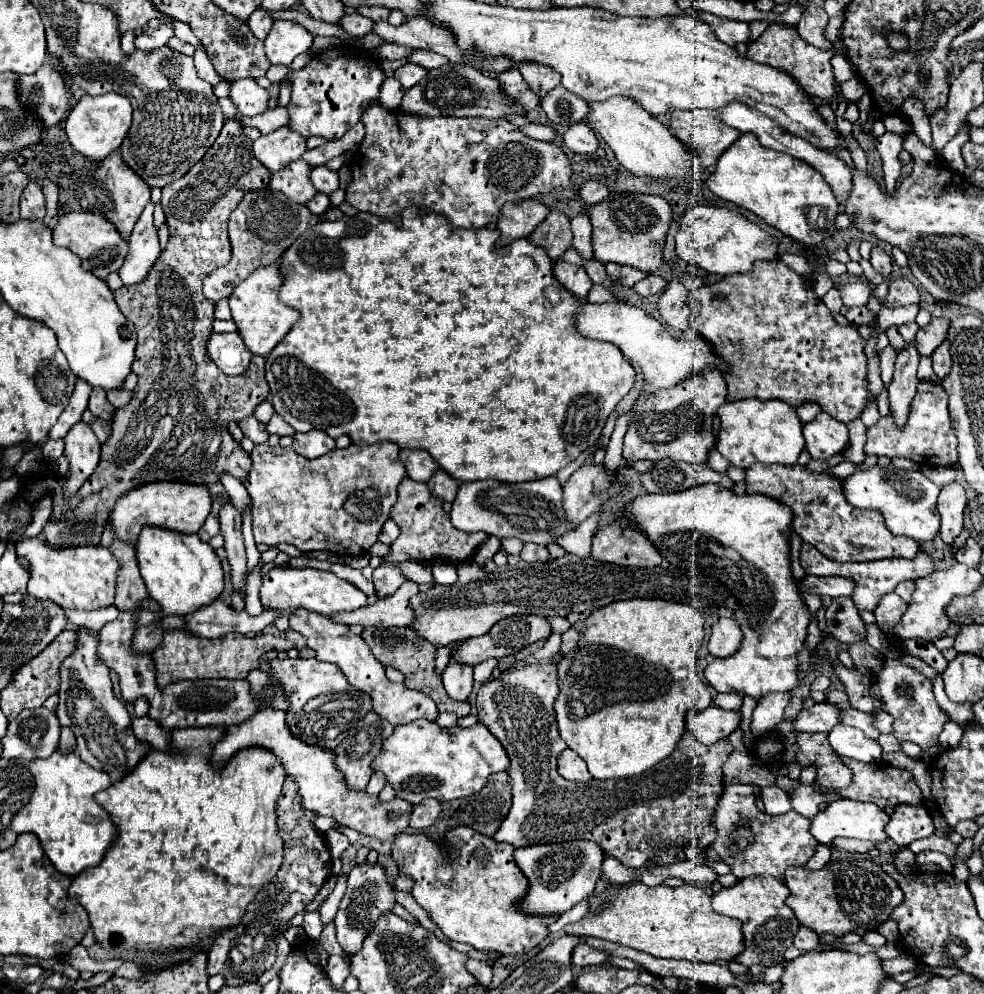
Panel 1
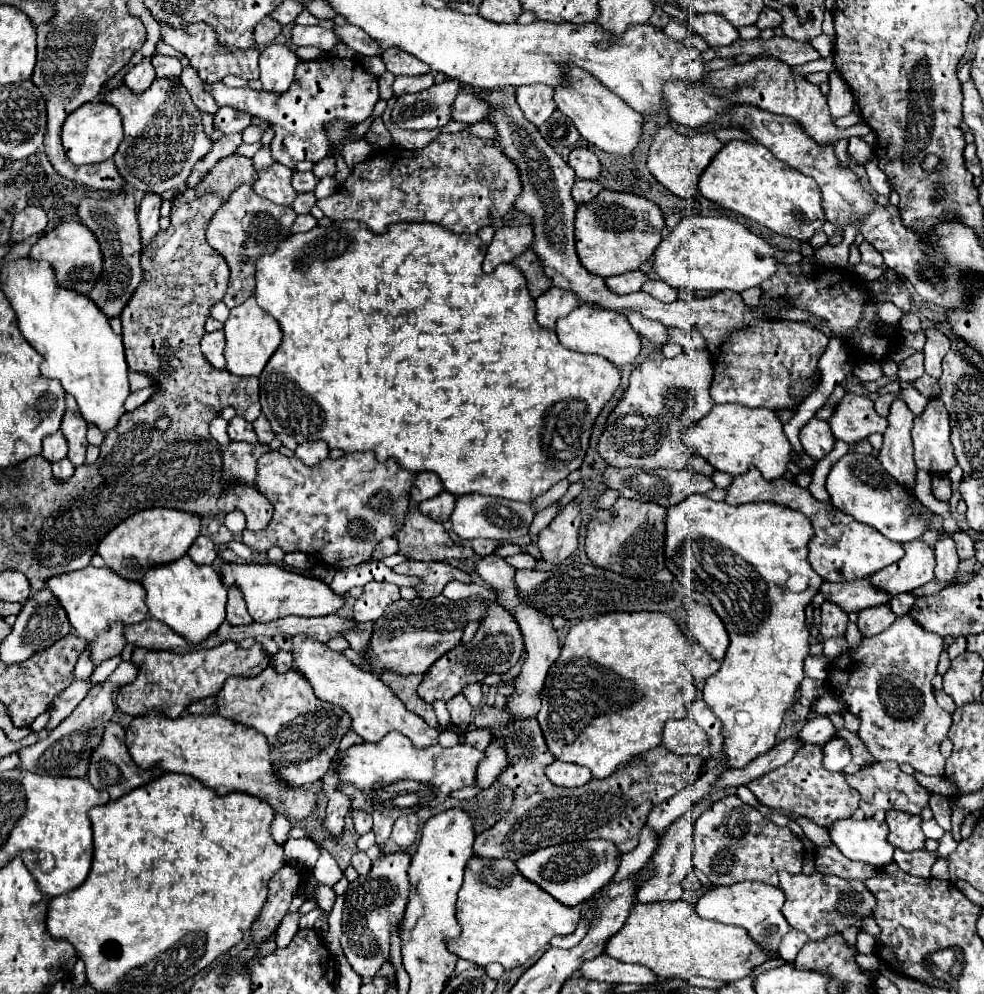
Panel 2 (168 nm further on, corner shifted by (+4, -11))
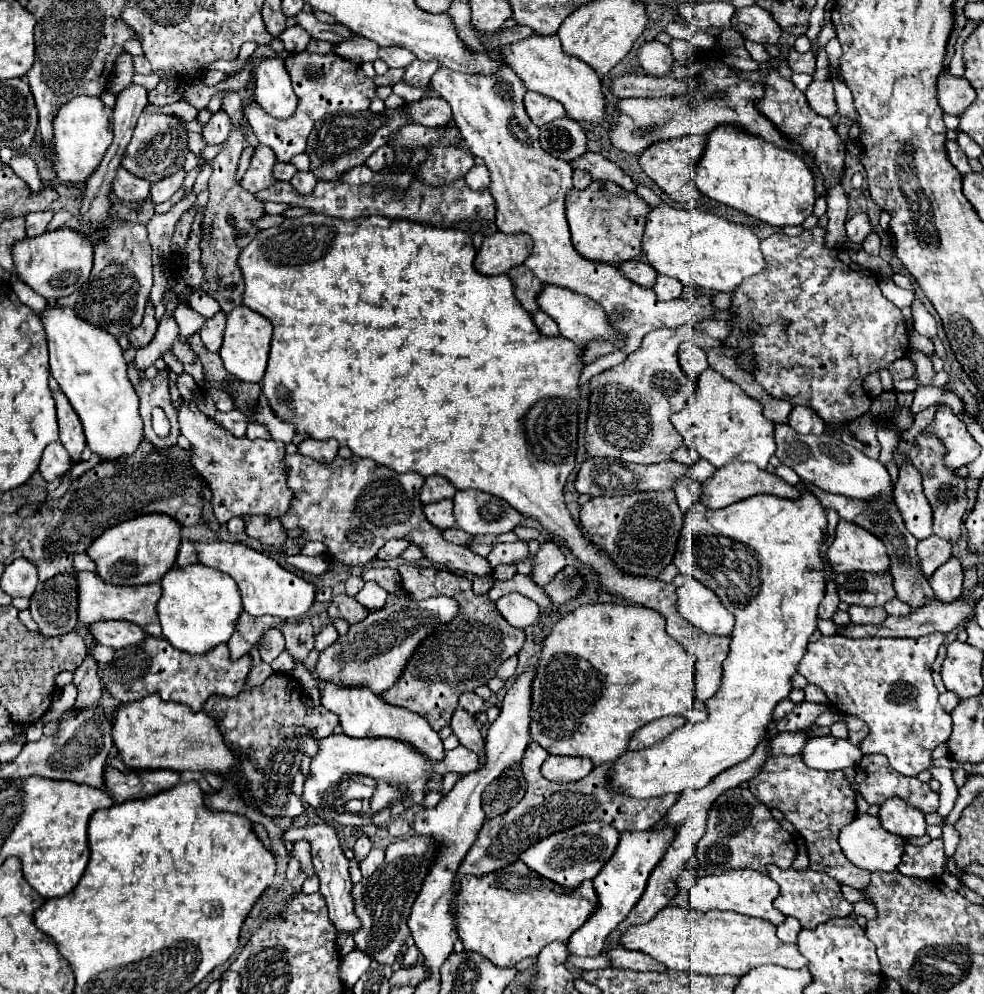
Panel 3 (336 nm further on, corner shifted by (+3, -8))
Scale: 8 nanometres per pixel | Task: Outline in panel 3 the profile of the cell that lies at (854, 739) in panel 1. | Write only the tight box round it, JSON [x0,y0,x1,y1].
[802,736,864,770]

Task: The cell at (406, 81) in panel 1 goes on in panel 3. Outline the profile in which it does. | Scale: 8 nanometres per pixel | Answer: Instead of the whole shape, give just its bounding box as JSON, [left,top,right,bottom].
[404,60,440,88]

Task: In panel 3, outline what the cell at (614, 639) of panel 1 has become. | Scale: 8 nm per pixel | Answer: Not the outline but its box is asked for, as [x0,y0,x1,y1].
[530,604,694,766]

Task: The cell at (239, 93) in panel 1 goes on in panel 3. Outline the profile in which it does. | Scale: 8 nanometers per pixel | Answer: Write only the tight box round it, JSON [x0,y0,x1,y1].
[202,110,230,144]

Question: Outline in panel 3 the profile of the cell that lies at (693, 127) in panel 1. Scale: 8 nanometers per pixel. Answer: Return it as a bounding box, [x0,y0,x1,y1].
[638,136,706,204]

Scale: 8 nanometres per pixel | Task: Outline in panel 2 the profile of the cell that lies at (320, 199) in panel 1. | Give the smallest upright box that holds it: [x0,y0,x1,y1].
[293,193,317,215]

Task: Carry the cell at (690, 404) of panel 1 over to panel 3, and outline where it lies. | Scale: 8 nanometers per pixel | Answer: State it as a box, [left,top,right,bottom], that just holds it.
[584,326,696,464]

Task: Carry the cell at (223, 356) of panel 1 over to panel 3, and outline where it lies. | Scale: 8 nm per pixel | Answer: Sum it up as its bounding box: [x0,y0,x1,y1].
[200,312,226,352]

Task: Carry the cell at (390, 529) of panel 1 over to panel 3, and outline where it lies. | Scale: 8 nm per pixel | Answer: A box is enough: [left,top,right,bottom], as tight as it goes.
[378,540,410,560]

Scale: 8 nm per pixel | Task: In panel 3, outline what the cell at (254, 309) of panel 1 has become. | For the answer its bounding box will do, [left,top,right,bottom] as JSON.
[218,306,272,382]

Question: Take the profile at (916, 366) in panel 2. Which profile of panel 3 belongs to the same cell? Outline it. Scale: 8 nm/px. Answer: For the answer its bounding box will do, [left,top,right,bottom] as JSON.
[888,358,914,380]

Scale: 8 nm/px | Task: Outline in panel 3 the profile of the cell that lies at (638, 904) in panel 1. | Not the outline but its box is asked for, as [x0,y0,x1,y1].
[620,906,806,978]

